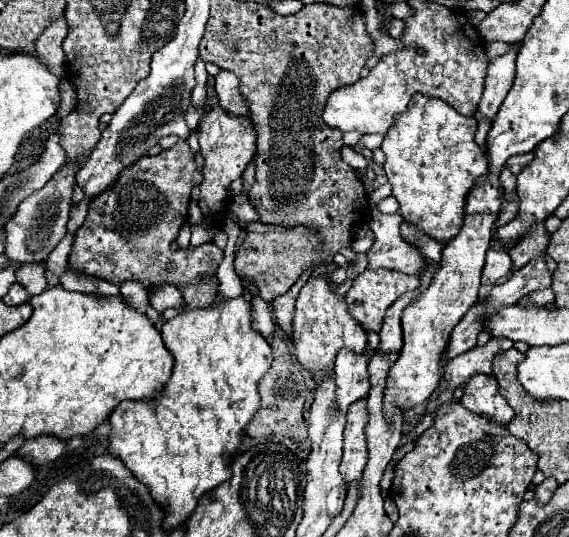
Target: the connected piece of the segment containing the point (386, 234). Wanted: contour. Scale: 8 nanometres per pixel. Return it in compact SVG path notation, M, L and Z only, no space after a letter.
M372 209L370 229L374 231L374 243L366 251L368 269L392 269L410 275L420 275L424 257L408 245L400 235L400 213L382 215L378 209Z

